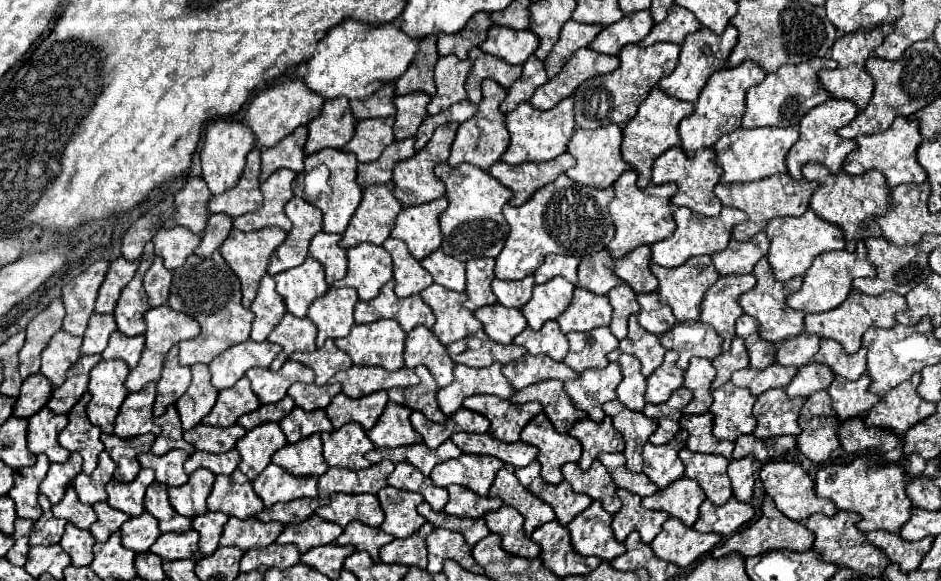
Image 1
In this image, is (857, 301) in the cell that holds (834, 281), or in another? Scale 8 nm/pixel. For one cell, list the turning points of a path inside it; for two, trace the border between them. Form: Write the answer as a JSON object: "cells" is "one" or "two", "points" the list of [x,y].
{"cells":"two","points":[[805,314],[833,311],[846,300],[846,297],[848,297],[853,288]]}

